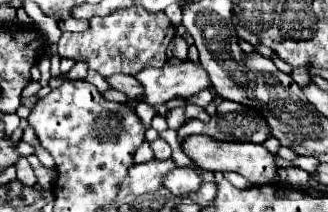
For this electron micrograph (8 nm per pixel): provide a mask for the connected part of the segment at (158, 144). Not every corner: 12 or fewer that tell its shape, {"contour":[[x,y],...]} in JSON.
{"contour":[[163,138],[151,142],[155,158],[171,158],[171,146]]}

